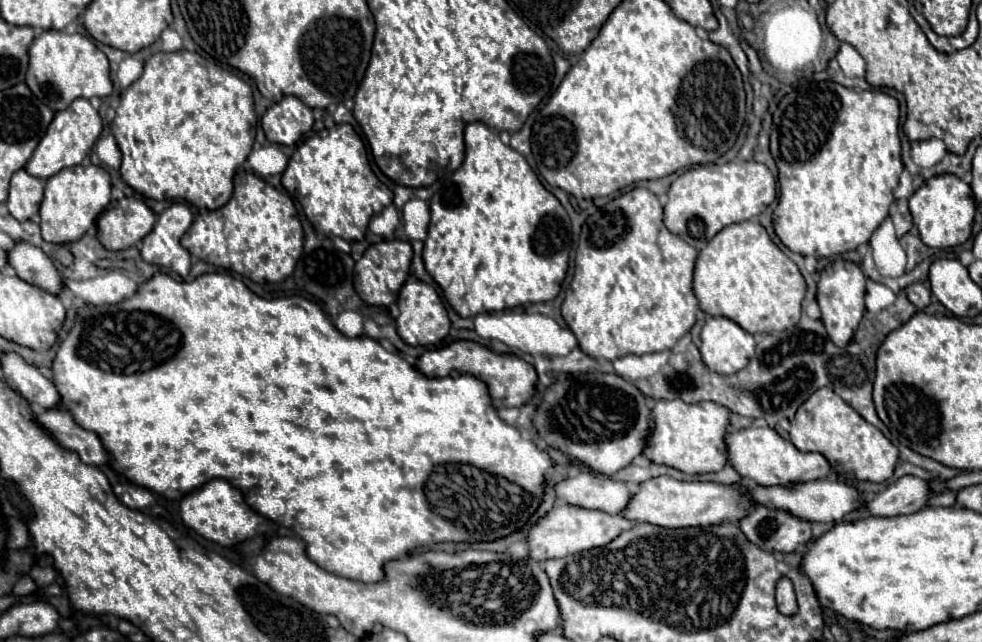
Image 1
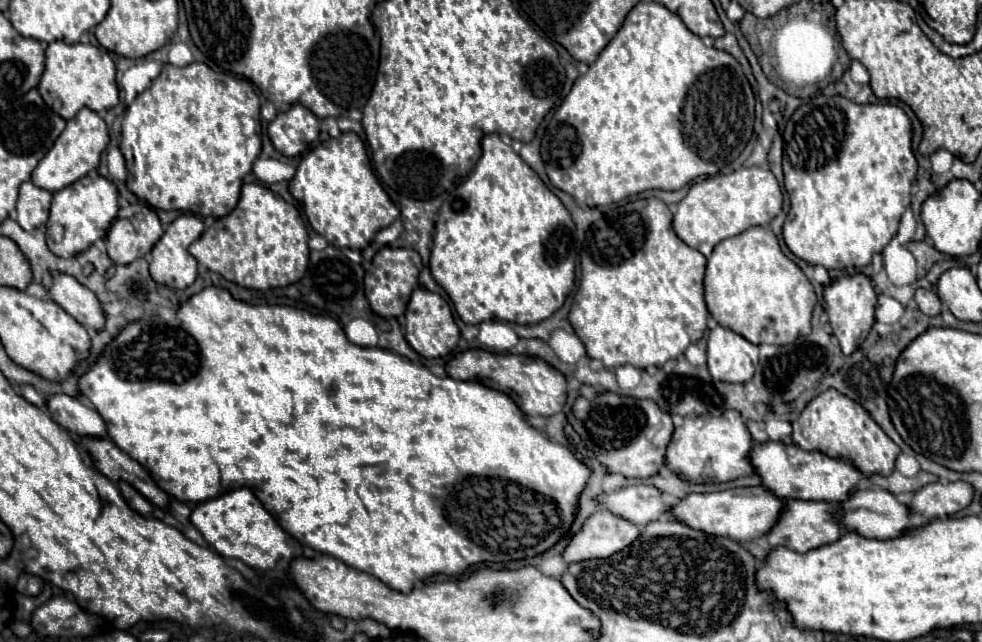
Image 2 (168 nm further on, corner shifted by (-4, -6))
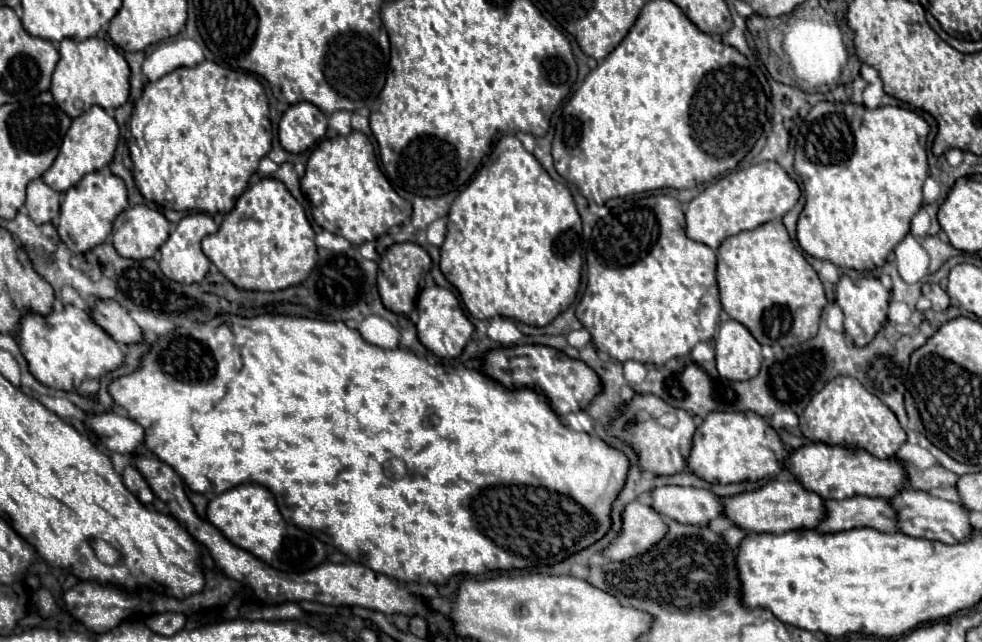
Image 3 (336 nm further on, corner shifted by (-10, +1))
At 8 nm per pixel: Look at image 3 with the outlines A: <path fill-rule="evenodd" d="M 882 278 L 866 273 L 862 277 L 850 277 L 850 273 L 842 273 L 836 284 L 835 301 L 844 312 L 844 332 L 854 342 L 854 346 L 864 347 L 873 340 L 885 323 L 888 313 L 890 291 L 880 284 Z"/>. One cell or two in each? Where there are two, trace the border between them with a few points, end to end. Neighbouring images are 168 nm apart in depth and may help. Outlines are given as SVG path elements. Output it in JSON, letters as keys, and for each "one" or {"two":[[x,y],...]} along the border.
{"A":"one"}

